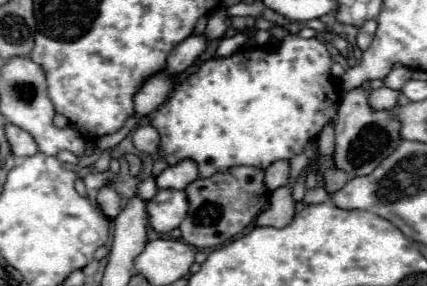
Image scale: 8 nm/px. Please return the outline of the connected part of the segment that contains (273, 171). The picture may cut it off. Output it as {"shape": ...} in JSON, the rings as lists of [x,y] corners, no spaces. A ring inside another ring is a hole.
{"shape":[[[277,161],[265,171],[265,187],[269,191],[283,187],[287,179],[289,179],[289,161]]]}

